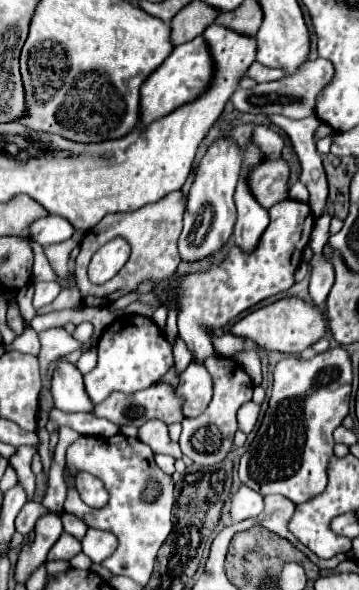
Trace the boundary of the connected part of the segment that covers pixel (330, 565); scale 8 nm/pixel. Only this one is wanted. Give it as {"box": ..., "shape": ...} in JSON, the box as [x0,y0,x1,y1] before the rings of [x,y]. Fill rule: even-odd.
{"box":[305,551,343,569],"shape":[[[307,551],[305,553],[317,567],[321,567],[321,569],[335,569],[341,561],[343,561],[343,555],[335,555],[333,559],[317,559],[317,555],[313,555],[311,551]]]}

